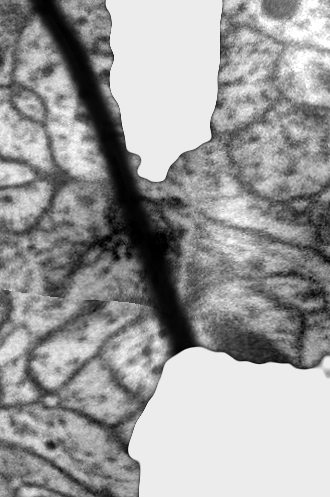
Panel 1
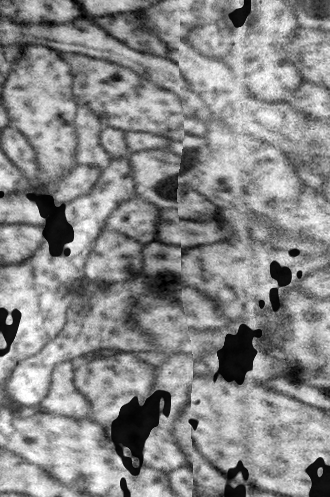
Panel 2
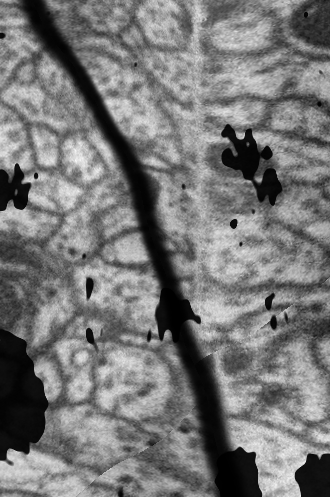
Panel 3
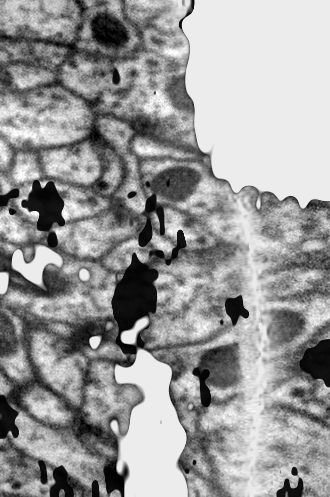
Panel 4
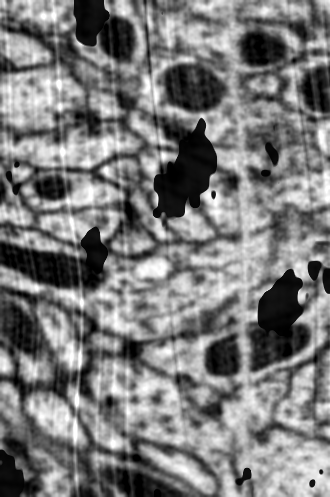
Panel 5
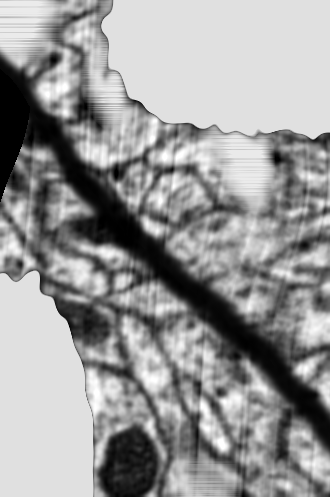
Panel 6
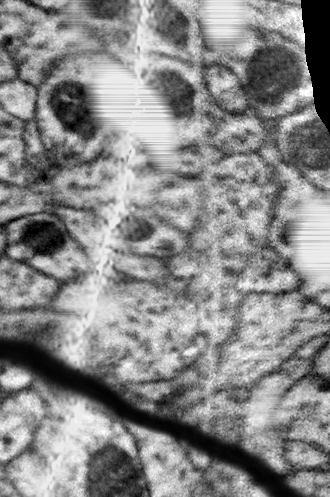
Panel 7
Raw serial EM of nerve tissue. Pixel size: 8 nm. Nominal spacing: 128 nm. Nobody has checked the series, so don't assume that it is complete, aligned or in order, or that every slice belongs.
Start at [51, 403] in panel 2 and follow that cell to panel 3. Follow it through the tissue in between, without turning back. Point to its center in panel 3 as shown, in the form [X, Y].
[80, 387]

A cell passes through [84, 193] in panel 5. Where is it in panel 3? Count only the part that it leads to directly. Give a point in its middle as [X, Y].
[54, 192]

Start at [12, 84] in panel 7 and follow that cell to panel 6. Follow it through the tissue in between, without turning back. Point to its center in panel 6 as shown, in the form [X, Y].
[85, 32]

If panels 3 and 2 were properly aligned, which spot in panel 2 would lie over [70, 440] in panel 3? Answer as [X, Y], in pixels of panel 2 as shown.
[64, 449]

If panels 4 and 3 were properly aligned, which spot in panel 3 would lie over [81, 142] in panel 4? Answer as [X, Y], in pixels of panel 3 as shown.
[87, 128]

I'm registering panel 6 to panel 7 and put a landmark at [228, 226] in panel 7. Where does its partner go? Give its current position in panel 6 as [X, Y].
[272, 205]

